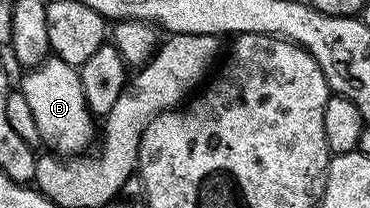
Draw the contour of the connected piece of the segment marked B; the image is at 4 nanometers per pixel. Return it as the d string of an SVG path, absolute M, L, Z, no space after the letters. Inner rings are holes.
M50 56L41 66L27 69L23 74L26 75L20 89L24 100L28 100L28 108L32 108L32 120L36 120L37 141L42 141L47 151L58 156L78 156L89 151L96 138L96 122L86 106L79 71Z

